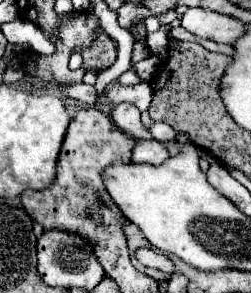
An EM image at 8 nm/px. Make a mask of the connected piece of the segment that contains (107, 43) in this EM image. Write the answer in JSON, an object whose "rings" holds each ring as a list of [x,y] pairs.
{"rings":[[[103,30],[96,31],[97,38],[89,49],[75,49],[83,55],[83,69],[99,73],[103,69],[109,69],[117,57],[117,47],[113,39]]]}

